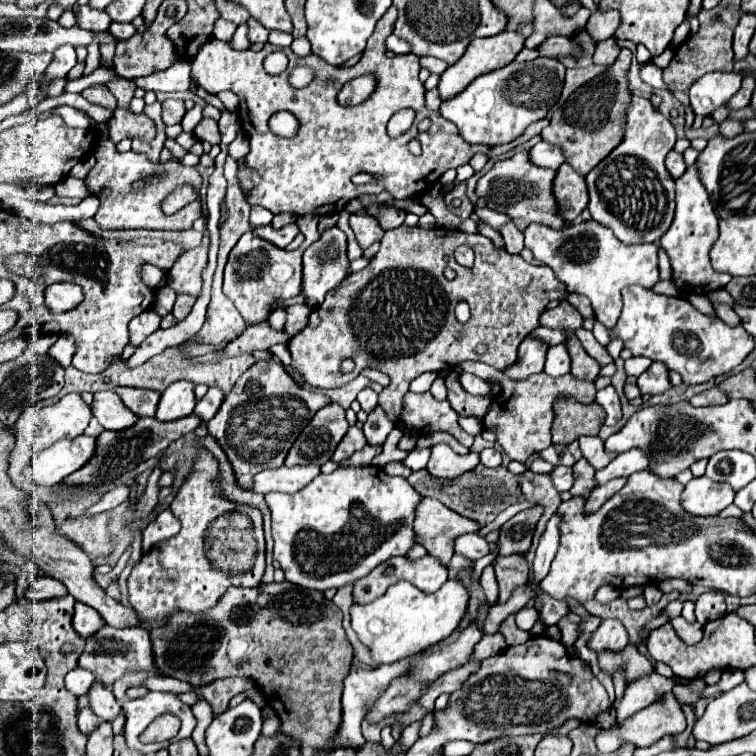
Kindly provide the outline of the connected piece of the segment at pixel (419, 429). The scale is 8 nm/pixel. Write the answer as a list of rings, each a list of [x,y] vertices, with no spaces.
[[[407,392],[401,430],[413,430],[417,434],[443,430],[453,434],[459,444],[467,448],[473,444],[473,436],[459,426],[459,414],[455,414],[447,400],[437,400],[431,392]]]

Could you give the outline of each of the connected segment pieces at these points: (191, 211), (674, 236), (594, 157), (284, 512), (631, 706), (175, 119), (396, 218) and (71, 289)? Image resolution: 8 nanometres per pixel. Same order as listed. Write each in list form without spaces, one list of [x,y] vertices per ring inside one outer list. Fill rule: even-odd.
[[[99,140],[95,144],[93,156],[97,158],[97,164],[89,172],[89,176],[87,176],[87,186],[89,186],[91,194],[95,194],[95,196],[101,198],[101,208],[97,210],[97,214],[93,218],[95,218],[95,222],[103,230],[135,230],[135,228],[149,228],[149,230],[189,230],[193,226],[193,222],[197,218],[201,218],[201,198],[193,200],[191,204],[187,204],[185,208],[181,208],[173,216],[169,216],[169,214],[165,214],[161,210],[161,202],[175,188],[179,188],[183,184],[189,184],[189,186],[193,186],[199,192],[199,188],[201,188],[201,174],[197,172],[197,168],[181,166],[177,160],[169,160],[167,164],[153,164],[143,154],[135,154],[135,152],[119,154],[115,150],[115,144],[111,140]],[[155,174],[165,174],[165,176],[157,184],[147,186],[147,188],[143,188],[139,192],[129,190],[131,182],[135,182],[139,178],[155,176]]]
[[[689,166],[687,172],[677,180],[677,210],[673,224],[663,234],[659,244],[667,250],[671,268],[673,268],[673,282],[685,294],[709,294],[713,290],[725,288],[731,280],[729,274],[715,272],[709,262],[709,250],[719,238],[717,216],[713,212],[713,204],[709,200],[707,190],[703,188],[695,166]]]
[[[621,48],[619,58],[607,70],[607,78],[603,84],[597,84],[597,78],[575,90],[567,102],[553,112],[551,124],[541,132],[541,138],[549,144],[555,144],[563,150],[565,162],[571,164],[579,174],[589,174],[623,138],[623,124],[625,124],[625,110],[629,104],[629,88],[625,84],[625,74],[631,64],[631,50]]]
[[[359,466],[359,468],[339,468],[331,474],[319,474],[311,484],[295,494],[271,492],[265,500],[273,516],[273,558],[279,560],[285,578],[297,586],[327,590],[341,588],[363,576],[367,576],[377,564],[393,558],[405,556],[415,542],[415,506],[423,496],[401,476],[387,476],[379,466]]]
[[[653,672],[647,678],[635,680],[633,684],[629,684],[625,688],[625,696],[621,702],[615,702],[615,710],[617,710],[617,722],[625,722],[627,718],[631,718],[635,712],[647,708],[649,704],[653,704],[657,700],[657,694],[665,694],[671,692],[679,682],[673,682],[657,672]]]
[[[165,100],[163,102],[163,122],[167,126],[173,126],[173,124],[179,124],[185,116],[185,106],[183,106],[183,100]]]
[[[367,206],[367,212],[379,220],[379,224],[384,231],[401,226],[403,220],[405,220],[405,212],[393,208],[393,206],[389,206],[387,210],[379,210],[379,206]]]
[[[71,282],[51,284],[47,286],[44,295],[44,305],[54,313],[69,311],[83,300],[81,288]]]

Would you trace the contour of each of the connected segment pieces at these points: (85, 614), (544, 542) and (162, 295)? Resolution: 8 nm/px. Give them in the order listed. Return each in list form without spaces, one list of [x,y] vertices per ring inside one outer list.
[[[83,602],[75,604],[75,614],[73,614],[73,626],[75,630],[87,638],[91,634],[95,634],[95,630],[99,630],[103,626],[103,618],[99,618],[97,610],[91,610],[89,606],[83,606]]]
[[[555,512],[551,516],[551,520],[547,522],[547,528],[539,540],[537,552],[535,552],[535,560],[533,560],[533,576],[535,582],[541,582],[545,578],[545,574],[549,572],[551,560],[555,558],[555,550],[559,546],[559,522],[563,520],[563,516],[559,512]]]
[[[163,286],[155,292],[155,304],[153,304],[153,310],[159,314],[159,316],[167,316],[175,304],[175,298],[177,298],[177,292],[169,286]]]

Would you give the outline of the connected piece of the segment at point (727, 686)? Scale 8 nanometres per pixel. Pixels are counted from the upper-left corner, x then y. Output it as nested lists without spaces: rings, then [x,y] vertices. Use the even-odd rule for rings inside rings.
[[[724,670],[720,681],[714,685],[708,685],[707,688],[705,688],[705,692],[703,692],[703,696],[713,696],[713,694],[726,692],[744,681],[745,675],[743,674],[742,670]]]

